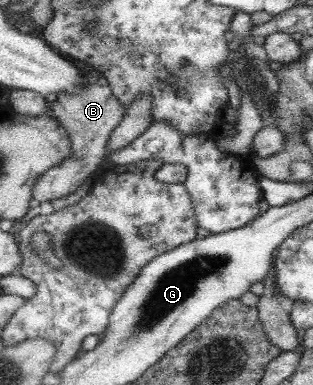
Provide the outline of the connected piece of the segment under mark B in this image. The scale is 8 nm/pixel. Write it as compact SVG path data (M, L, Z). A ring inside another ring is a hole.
M92 68L90 71L82 72L82 79L86 81L85 90L82 93L78 95L59 93L51 98L50 114L66 130L72 146L72 155L60 164L52 166L36 179L32 189L32 198L38 202L62 198L74 192L92 172L98 171L106 155L108 136L122 120L124 110L118 100L112 96L109 84L100 70Z

